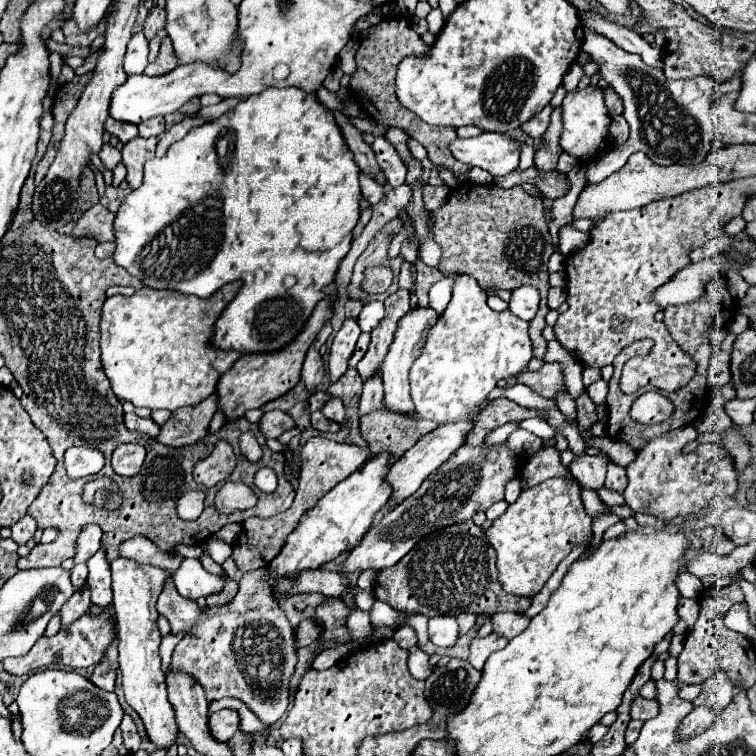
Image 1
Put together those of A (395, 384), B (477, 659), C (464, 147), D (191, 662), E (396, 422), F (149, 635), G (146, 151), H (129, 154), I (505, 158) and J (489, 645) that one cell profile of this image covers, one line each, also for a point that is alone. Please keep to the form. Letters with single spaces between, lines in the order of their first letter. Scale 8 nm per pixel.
A
B J
C I
D
E
F
G H

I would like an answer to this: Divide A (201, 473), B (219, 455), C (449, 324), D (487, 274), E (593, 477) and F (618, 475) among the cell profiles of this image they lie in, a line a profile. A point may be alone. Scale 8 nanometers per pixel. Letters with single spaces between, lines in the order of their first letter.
A B
C
D
E
F

